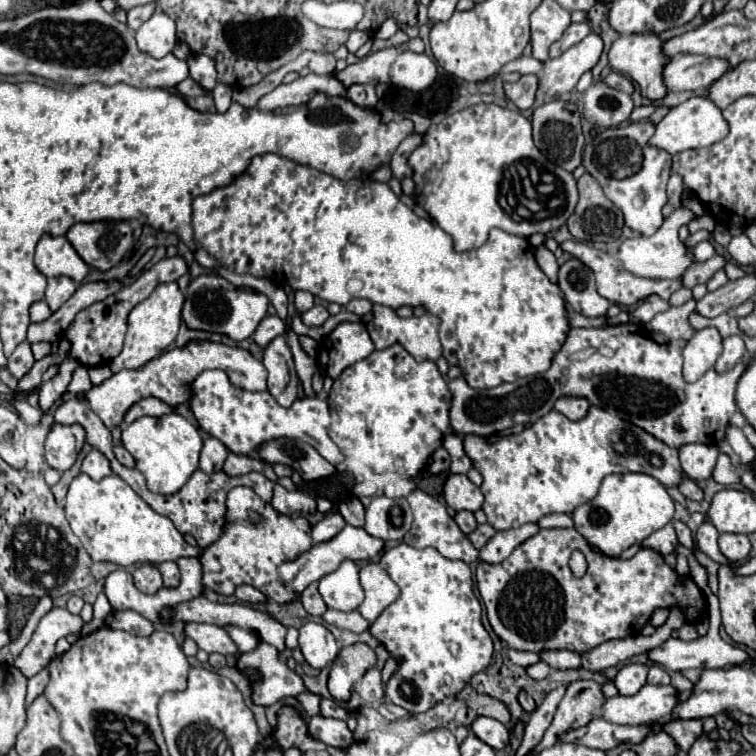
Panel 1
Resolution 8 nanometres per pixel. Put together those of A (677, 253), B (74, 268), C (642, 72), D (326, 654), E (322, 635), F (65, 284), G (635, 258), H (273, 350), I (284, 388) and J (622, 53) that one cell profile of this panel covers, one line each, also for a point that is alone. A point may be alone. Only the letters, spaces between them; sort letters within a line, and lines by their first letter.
A G
B
C J
D E
F
H I

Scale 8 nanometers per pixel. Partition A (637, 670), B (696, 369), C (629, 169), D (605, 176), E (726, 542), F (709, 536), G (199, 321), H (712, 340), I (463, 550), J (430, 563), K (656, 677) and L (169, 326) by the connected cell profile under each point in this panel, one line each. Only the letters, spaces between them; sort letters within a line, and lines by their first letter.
A
B H
C D
E
F
G
I
J
K
L

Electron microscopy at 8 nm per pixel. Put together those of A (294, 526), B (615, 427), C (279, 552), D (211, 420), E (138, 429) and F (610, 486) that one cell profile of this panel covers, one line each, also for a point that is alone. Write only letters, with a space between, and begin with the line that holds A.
A C
B
D
E
F

